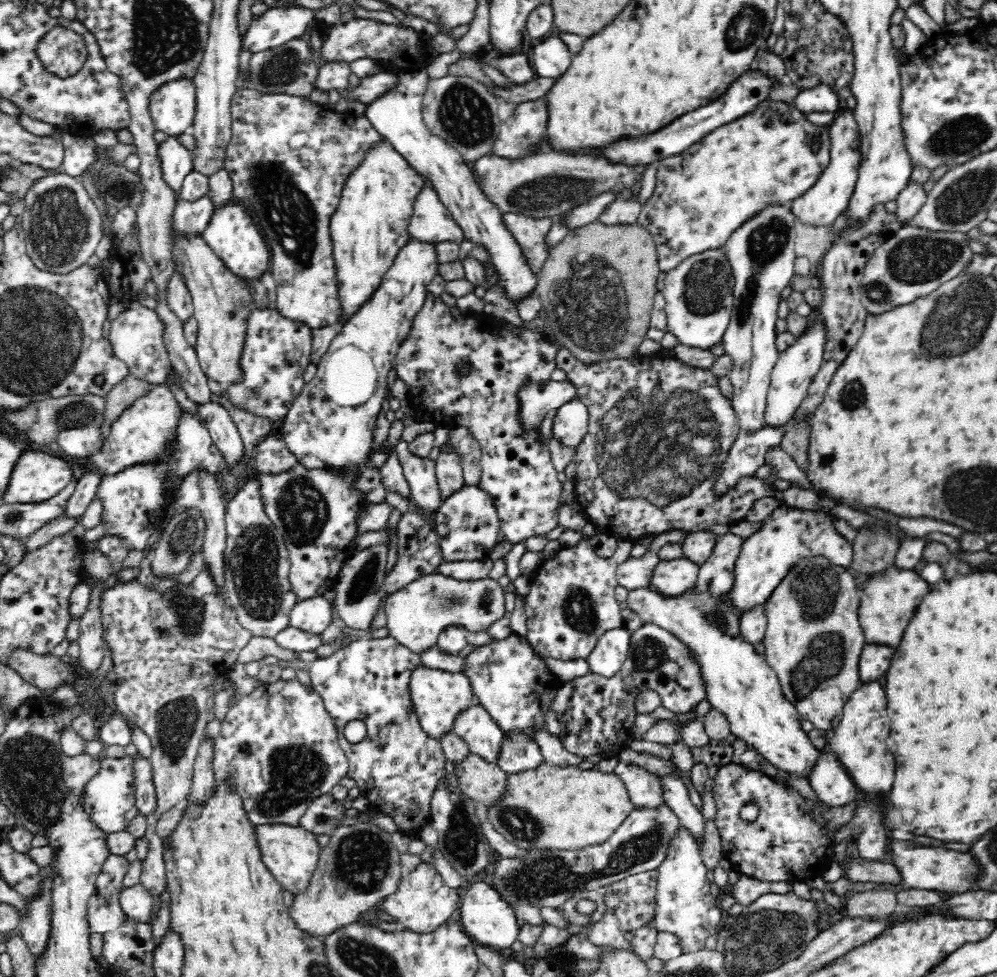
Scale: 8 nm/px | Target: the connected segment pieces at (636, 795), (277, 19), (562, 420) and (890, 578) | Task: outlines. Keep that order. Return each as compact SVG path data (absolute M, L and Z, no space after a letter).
M621 763L614 773L621 778L634 809L656 812L665 805L658 775L636 767L624 767Z
M300 7L269 8L264 15L255 18L242 34L242 52L258 54L300 38L313 26L313 16L312 10Z
M572 399L556 410L549 424L549 434L557 444L577 450L589 428L589 412L580 399Z
M891 567L884 574L874 576L870 584L864 586L864 597L860 600L860 618L864 620L862 627L868 636L868 642L886 642L890 646L898 646L906 634L908 624L916 616L918 606L922 604L924 596L932 592L930 582L926 582L918 572L914 570L900 570Z

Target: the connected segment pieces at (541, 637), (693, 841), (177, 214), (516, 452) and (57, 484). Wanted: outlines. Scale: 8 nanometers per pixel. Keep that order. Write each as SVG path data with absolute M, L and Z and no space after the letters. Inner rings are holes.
M582 538L572 547L561 546L552 556L543 555L543 563L532 572L528 580L528 590L522 595L524 622L527 624L526 637L534 643L540 652L554 659L586 659L596 648L599 638L611 628L624 626L620 602L614 590L618 588L616 567L630 558L632 541L618 539L618 552L611 557L598 556L586 538Z
M678 823L678 828L668 840L667 851L664 860L658 869L656 908L654 924L658 931L673 934L679 942L682 955L692 955L696 952L705 950L706 940L718 932L720 926L721 912L717 909L716 899L714 898L711 882L706 879L707 866L703 863L701 855L701 844L695 834L684 824Z
M210 190L196 200L179 197L174 209L175 224L179 230L203 234L216 208L216 201L214 201L214 195L210 193Z
M430 293L412 324L408 339L400 348L394 372L408 387L406 398L413 404L416 421L430 421L448 431L465 426L480 442L481 477L477 488L488 495L496 509L497 522L500 523L500 532L504 534L504 540L515 544L532 536L550 534L554 528L558 528L558 506L562 504L562 499L568 498L568 494L564 493L563 486L556 478L558 472L549 463L547 447L535 444L531 438L517 436L515 416L517 386L528 375L532 375L534 379L549 379L550 374L557 368L555 358L558 349L545 335L512 326L508 320L504 320L504 316L463 312L457 306L446 305L440 295ZM462 360L472 363L472 372L468 376L458 378L453 374L453 368Z
M26 451L17 456L9 476L8 489L3 497L4 503L37 503L60 495L72 480L73 472L68 463L56 454L49 455L44 451Z

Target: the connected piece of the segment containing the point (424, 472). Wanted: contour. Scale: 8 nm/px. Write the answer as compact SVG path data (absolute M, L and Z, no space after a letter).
M400 436L396 440L396 451L402 465L405 480L408 482L411 495L418 504L420 510L435 513L438 508L444 506L443 491L436 477L435 461L426 458L416 458L408 454L409 442Z

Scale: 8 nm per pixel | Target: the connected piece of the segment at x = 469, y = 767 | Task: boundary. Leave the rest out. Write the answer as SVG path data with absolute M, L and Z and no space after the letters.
M464 748L460 762L453 765L461 792L479 804L489 805L504 790L506 772L476 752Z

